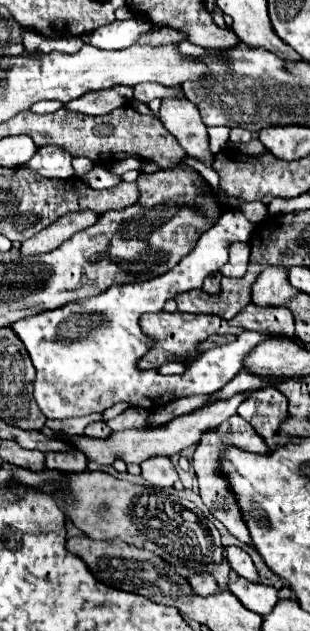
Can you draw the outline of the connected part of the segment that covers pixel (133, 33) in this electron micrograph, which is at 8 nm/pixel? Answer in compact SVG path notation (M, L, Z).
M132 16L128 20L114 20L112 24L94 30L90 44L106 50L128 48L138 40L140 34L148 32L150 28L152 24L148 20L142 20L142 16Z

